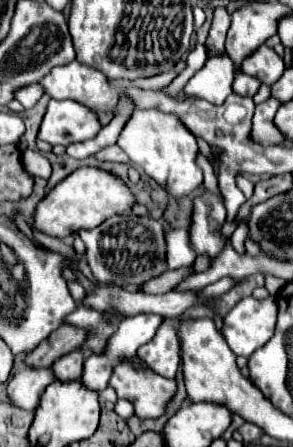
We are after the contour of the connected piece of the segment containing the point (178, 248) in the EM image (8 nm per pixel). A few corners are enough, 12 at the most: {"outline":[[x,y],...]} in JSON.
{"outline":[[189,235],[167,239],[167,269],[191,267],[195,253]]}

